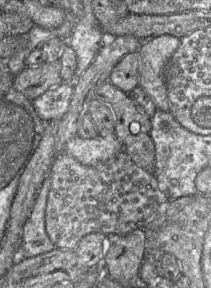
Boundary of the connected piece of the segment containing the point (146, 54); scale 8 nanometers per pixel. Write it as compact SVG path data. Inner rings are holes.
M172 35L152 37L141 43L139 53L139 86L150 96L157 109L169 112L169 100L165 81L166 66L180 45L180 39Z

